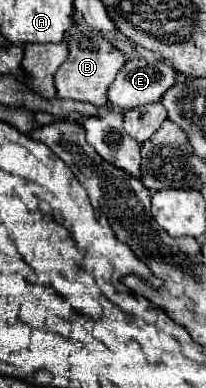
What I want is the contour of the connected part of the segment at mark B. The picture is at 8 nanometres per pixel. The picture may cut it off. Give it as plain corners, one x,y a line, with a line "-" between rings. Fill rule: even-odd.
83,29
83,31
87,31
87,45
83,47
83,41
79,41
77,37
69,39
69,43
67,43
69,55
55,73
55,89
61,99
89,101
95,107
103,107
103,105
107,105
105,91
107,91
109,83
113,83
117,71
125,65
125,57
99,31
89,31
89,29

